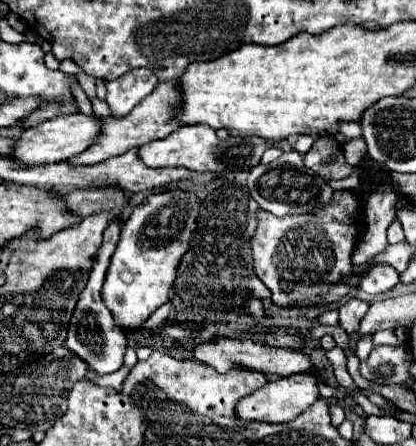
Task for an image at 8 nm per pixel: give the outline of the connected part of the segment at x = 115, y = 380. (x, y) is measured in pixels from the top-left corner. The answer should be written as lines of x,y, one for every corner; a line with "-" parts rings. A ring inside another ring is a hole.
122,366
116,372
96,378
94,382
99,386
109,386
116,390
120,390
120,386
122,386
122,382
125,380
128,374
129,369

